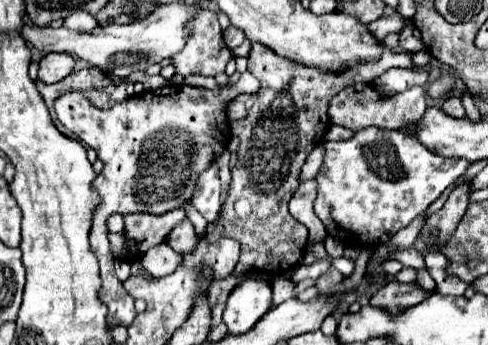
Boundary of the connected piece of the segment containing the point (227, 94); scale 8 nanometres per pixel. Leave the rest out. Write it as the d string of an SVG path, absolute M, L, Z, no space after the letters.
M244 72L232 88L204 90L186 84L168 84L158 90L130 96L108 110L92 106L78 92L66 92L56 98L54 108L58 120L74 132L82 144L92 146L104 162L102 172L92 182L92 188L100 196L100 204L92 214L90 248L100 262L102 288L98 298L108 306L106 320L110 328L120 324L128 326L134 320L136 310L134 300L126 294L114 272L114 256L106 238L106 218L114 212L164 214L190 200L198 174L210 166L210 162L226 148L226 140L230 140L226 104L242 92L256 94L258 90L260 82L250 72Z

